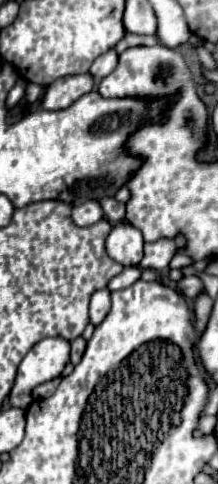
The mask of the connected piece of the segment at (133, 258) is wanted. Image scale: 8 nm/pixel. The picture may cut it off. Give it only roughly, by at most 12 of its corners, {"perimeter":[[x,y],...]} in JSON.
{"perimeter":[[126,221],[112,225],[108,255],[124,267],[140,263],[142,233]]}

